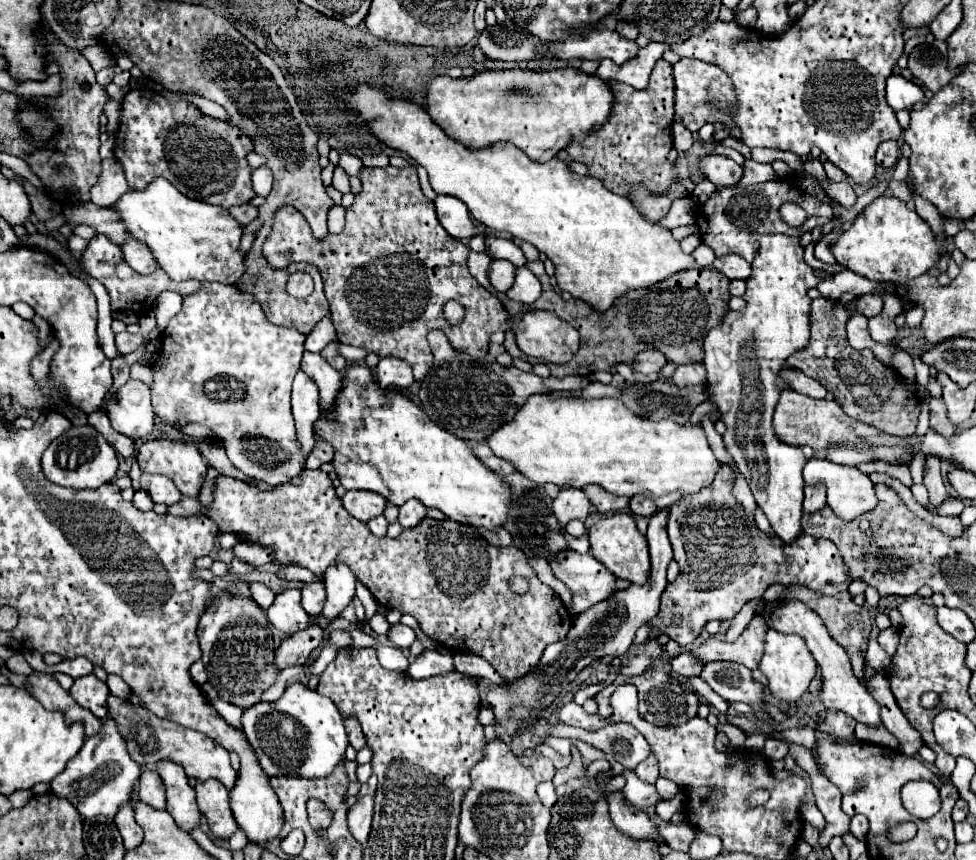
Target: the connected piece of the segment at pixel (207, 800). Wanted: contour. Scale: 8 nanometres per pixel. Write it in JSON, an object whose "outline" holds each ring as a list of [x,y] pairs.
{"outline":[[[204,780],[196,784],[196,800],[200,812],[208,818],[208,826],[214,836],[230,838],[238,826],[230,810],[228,790],[218,780]]]}

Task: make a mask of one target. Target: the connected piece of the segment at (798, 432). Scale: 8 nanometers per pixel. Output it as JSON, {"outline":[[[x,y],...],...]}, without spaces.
{"outline":[[[784,388],[780,392],[780,398],[774,410],[774,432],[786,444],[792,444],[792,446],[808,444],[814,450],[822,450],[828,444],[840,444],[840,442],[868,446],[868,444],[884,444],[884,440],[888,440],[888,436],[884,436],[880,430],[846,416],[836,400],[828,402],[824,398],[810,398],[792,388]]]}

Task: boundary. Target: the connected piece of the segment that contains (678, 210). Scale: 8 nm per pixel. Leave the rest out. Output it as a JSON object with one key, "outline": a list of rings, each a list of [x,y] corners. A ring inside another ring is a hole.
{"outline":[[[676,198],[664,218],[660,218],[660,224],[666,228],[676,228],[676,226],[688,226],[694,222],[694,212],[690,216],[690,210],[694,208],[692,198]]]}

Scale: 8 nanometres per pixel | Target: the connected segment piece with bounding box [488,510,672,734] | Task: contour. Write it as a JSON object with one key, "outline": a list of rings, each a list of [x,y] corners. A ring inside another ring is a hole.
{"outline":[[[660,510],[658,514],[650,518],[650,524],[648,524],[646,540],[650,548],[652,570],[646,584],[642,586],[632,584],[626,590],[616,590],[612,594],[612,600],[604,600],[604,604],[596,604],[596,608],[590,608],[588,612],[582,612],[580,616],[576,616],[572,632],[568,632],[564,640],[554,642],[544,650],[540,668],[536,668],[536,672],[528,674],[524,680],[518,680],[516,684],[502,684],[488,692],[488,704],[494,710],[496,720],[502,726],[506,726],[508,734],[516,734],[522,726],[534,724],[544,714],[544,710],[556,700],[556,694],[566,684],[570,684],[584,666],[604,656],[624,654],[628,646],[632,644],[636,630],[658,614],[660,594],[666,588],[666,568],[672,560],[672,546],[666,536],[666,516],[668,516],[668,510]]]}

